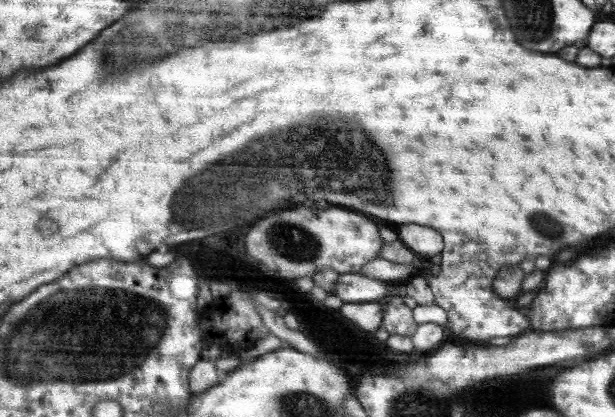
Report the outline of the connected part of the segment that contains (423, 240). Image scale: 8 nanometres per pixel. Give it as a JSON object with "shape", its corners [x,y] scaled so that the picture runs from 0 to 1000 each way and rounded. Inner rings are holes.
{"shape":[[[657,537],[647,547],[647,571],[673,604],[686,604],[693,614],[712,614],[722,595],[719,566],[706,547],[689,547],[680,537]]]}

